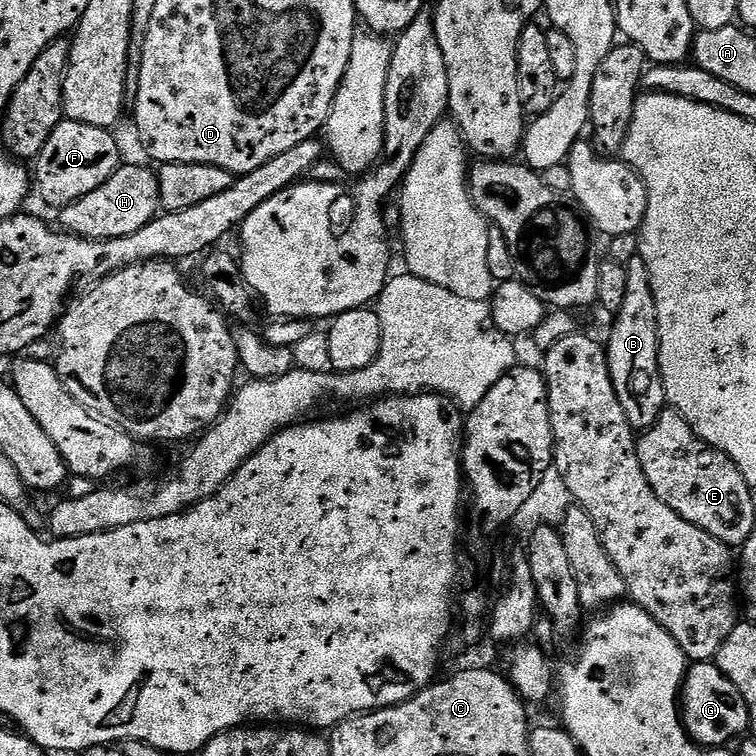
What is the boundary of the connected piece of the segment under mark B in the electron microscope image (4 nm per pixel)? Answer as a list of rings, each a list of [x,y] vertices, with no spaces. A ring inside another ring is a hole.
[[[638,254],[626,265],[626,295],[622,310],[614,313],[612,329],[606,339],[608,369],[614,382],[614,394],[622,402],[622,414],[633,430],[646,430],[666,411],[664,383],[658,362],[658,310],[654,306],[654,290],[646,270],[646,262]]]

